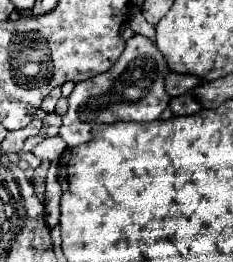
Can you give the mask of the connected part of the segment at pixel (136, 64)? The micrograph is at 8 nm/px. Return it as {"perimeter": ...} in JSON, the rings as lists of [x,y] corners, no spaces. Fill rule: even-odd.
{"perimeter":[[[133,35],[127,41],[127,47],[121,59],[107,71],[81,85],[75,85],[69,97],[69,111],[63,115],[61,137],[69,147],[83,145],[91,141],[93,125],[111,125],[115,121],[155,121],[169,105],[169,95],[165,91],[163,77],[167,75],[167,65],[161,57],[161,51],[149,39]]]}

